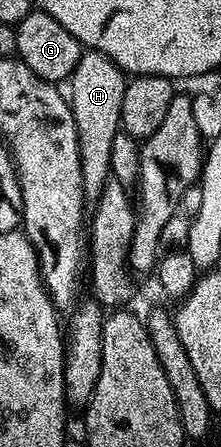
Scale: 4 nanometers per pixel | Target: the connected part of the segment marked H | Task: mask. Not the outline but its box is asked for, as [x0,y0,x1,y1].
[67,50,127,201]

